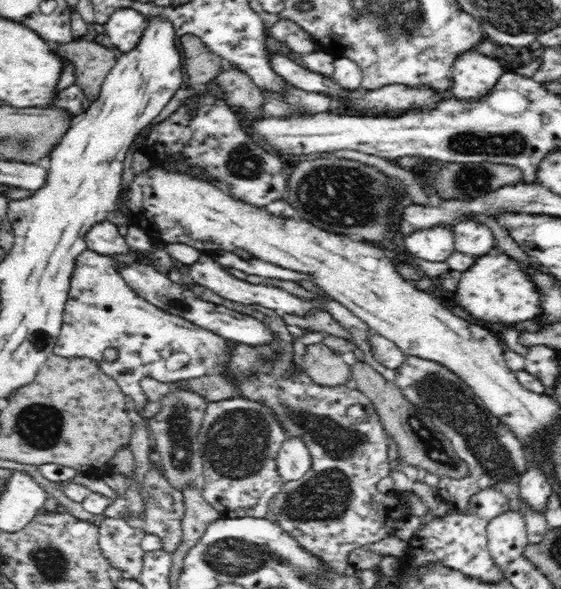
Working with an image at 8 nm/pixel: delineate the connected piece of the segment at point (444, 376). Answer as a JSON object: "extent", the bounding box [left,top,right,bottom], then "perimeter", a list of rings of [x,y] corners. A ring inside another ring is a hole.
{"extent":[394,356,528,514],"perimeter":[[[406,356],[395,372],[394,385],[416,406],[416,410],[432,419],[436,428],[452,443],[454,452],[469,465],[469,476],[465,480],[439,477],[435,492],[445,503],[456,512],[466,514],[474,494],[493,488],[508,498],[509,511],[521,508],[520,476],[528,470],[525,448],[509,426],[501,423],[457,374],[439,362]]]}

